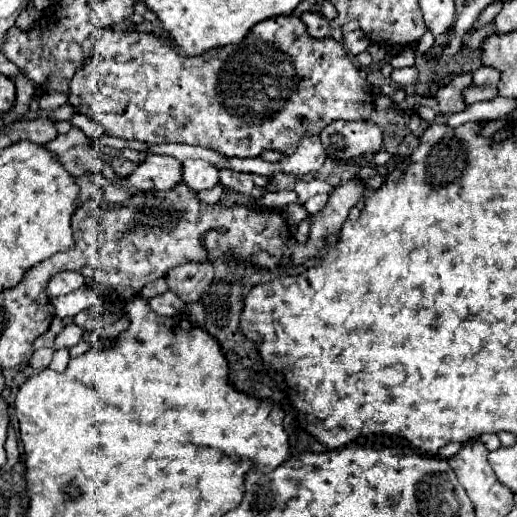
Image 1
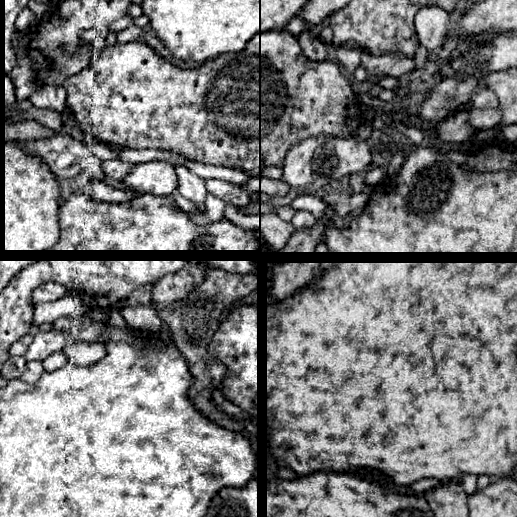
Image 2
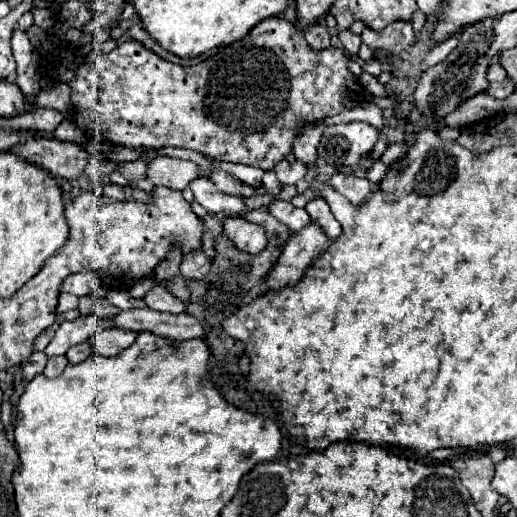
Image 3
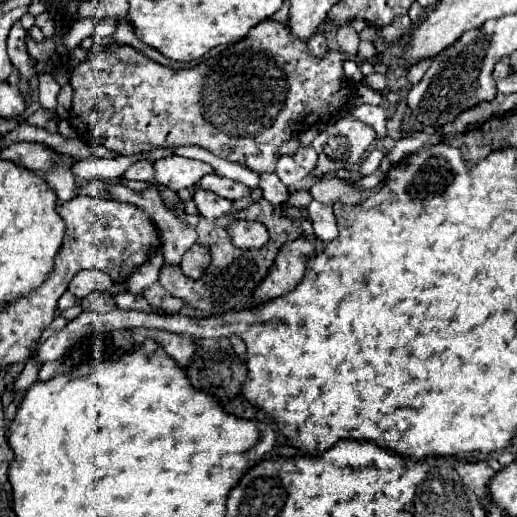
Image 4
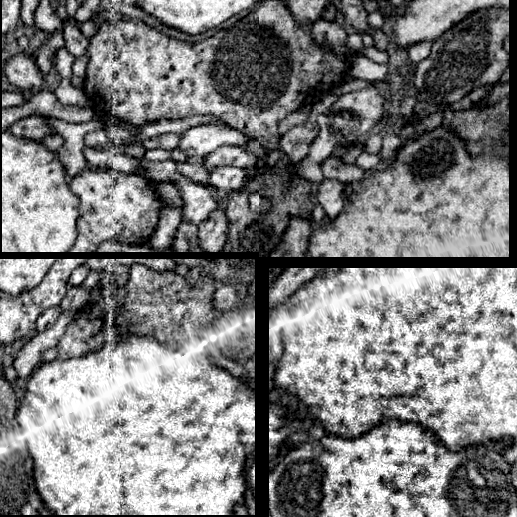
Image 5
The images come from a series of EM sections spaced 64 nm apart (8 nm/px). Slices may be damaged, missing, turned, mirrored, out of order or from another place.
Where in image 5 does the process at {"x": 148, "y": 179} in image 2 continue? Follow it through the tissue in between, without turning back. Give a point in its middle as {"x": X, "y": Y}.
{"x": 201, "y": 141}

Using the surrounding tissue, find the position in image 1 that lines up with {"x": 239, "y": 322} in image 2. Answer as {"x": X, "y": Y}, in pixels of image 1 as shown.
{"x": 262, "y": 301}

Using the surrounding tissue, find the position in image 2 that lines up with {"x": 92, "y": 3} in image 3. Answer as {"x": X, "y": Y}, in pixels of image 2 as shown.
{"x": 93, "y": 4}

